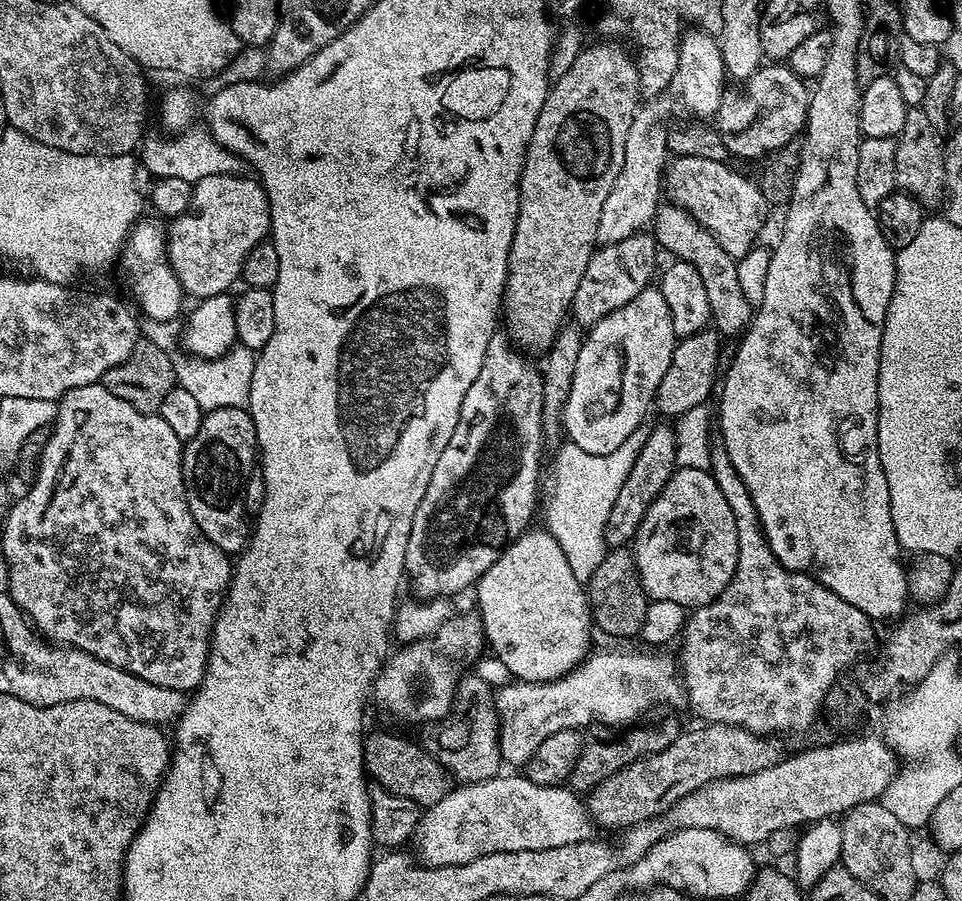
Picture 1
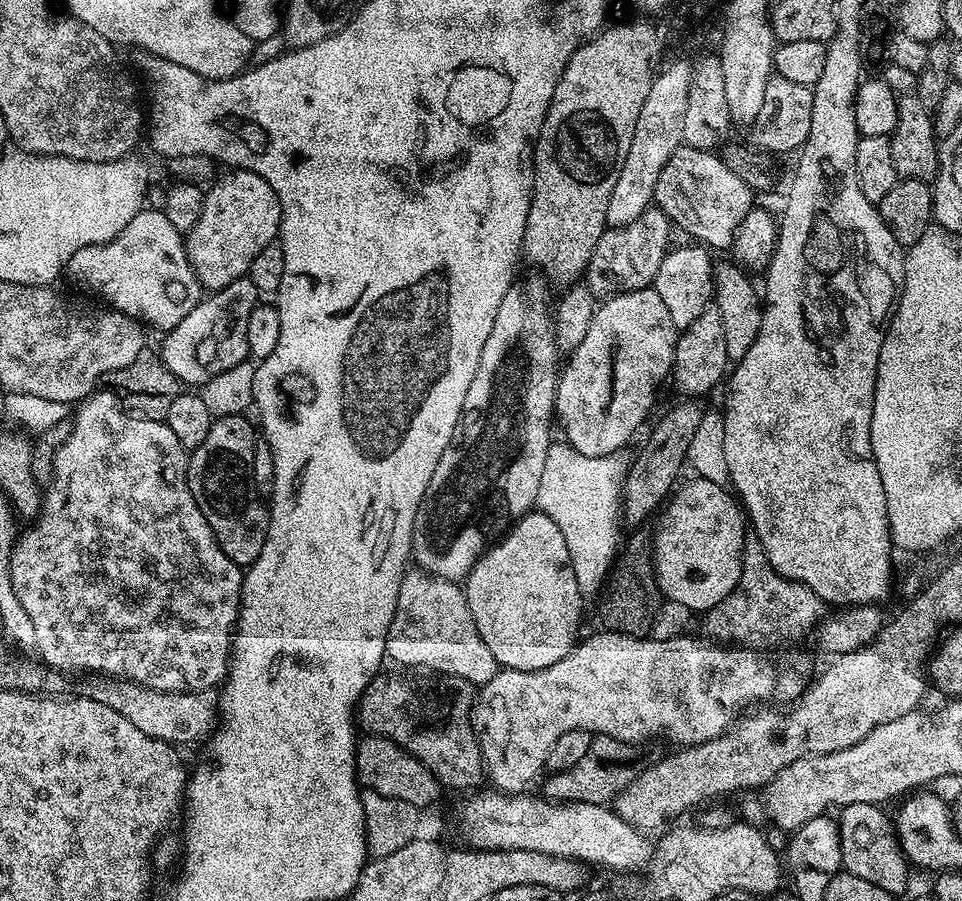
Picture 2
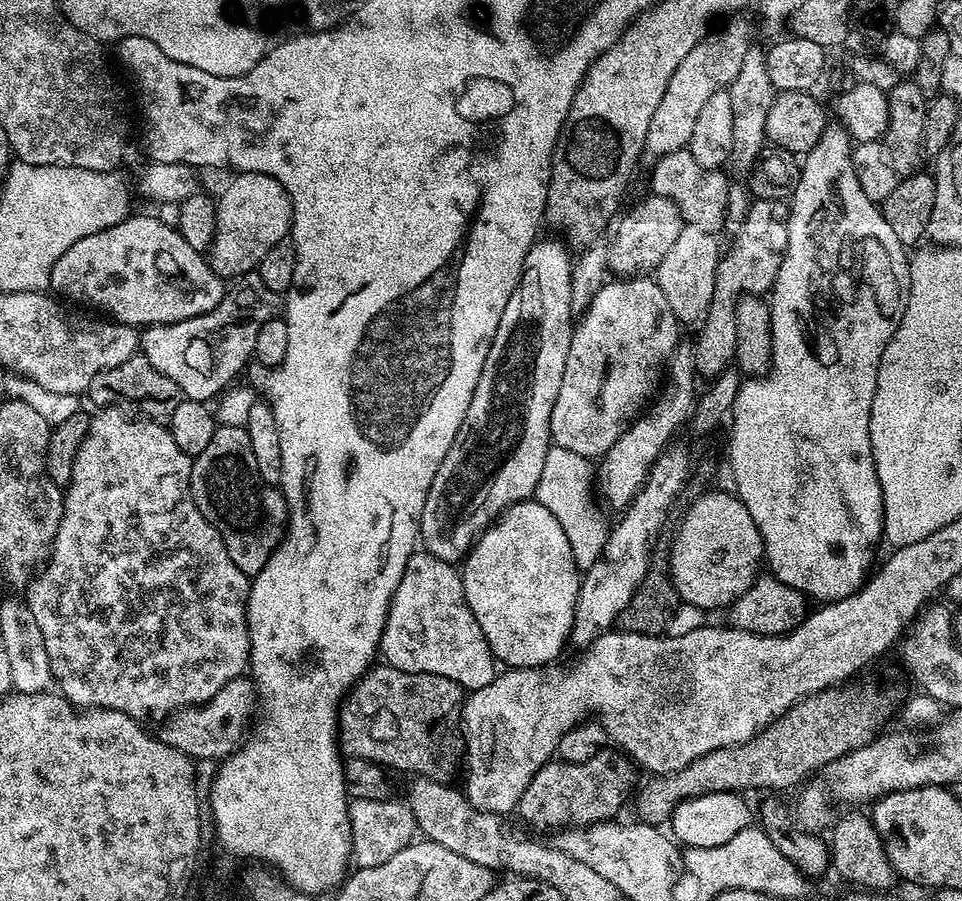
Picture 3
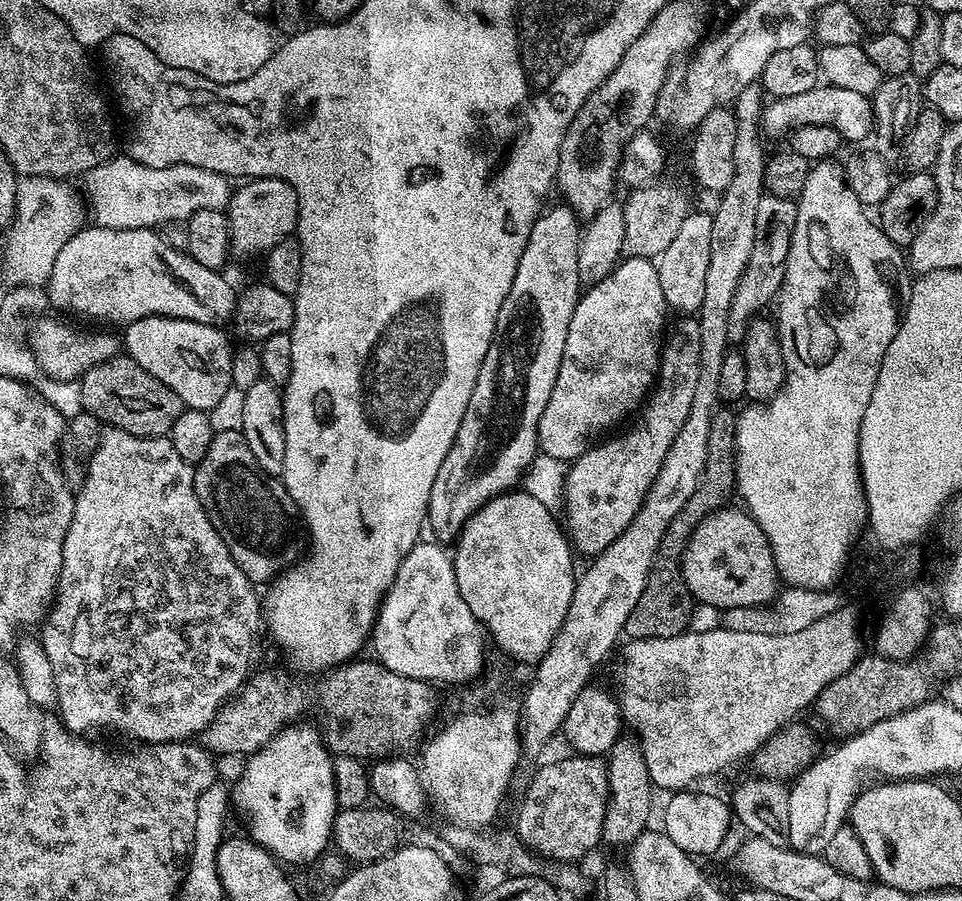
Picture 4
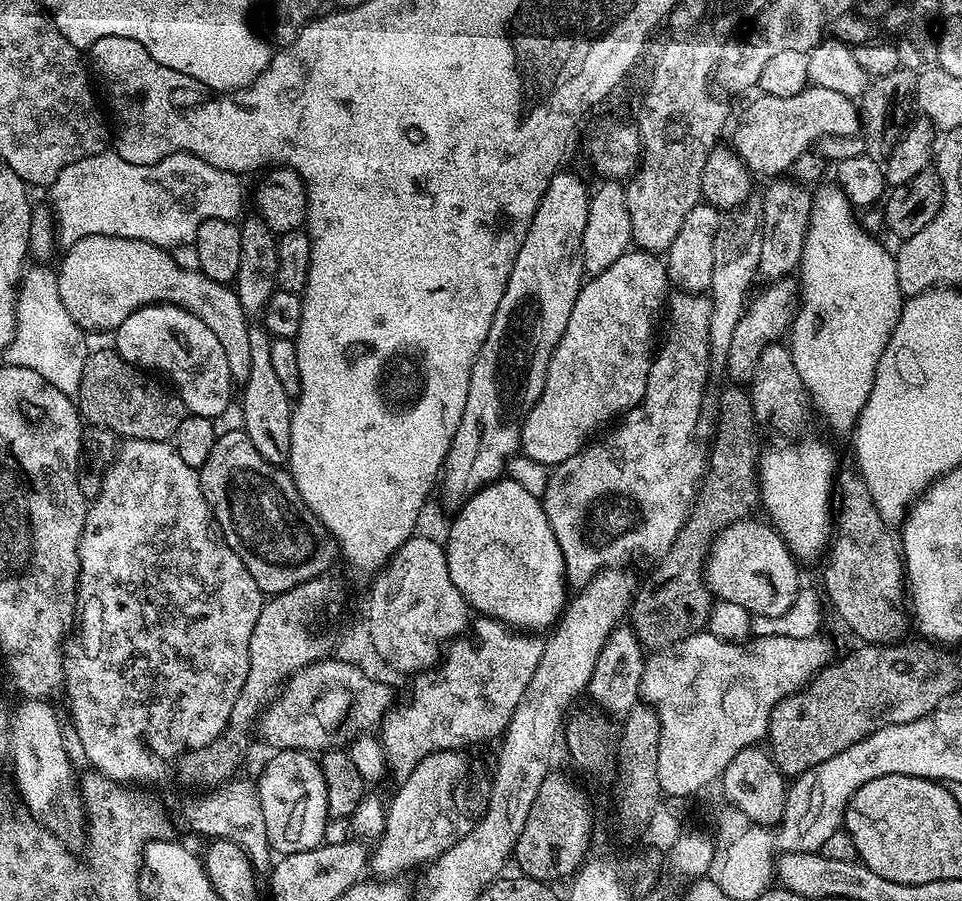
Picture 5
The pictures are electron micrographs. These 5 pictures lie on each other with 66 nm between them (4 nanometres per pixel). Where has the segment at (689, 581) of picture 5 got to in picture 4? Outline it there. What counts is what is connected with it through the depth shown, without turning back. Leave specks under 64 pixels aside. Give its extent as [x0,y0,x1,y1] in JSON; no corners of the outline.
[625,407,737,640]

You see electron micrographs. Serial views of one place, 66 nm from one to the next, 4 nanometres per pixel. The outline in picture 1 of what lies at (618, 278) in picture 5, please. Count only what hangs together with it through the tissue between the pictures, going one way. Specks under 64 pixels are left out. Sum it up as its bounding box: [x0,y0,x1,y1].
[563,286,678,456]

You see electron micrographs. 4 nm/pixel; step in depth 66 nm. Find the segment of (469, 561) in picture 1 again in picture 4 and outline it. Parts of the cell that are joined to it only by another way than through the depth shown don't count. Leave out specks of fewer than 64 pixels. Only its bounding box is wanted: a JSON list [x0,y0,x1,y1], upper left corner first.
[427,202,582,542]

